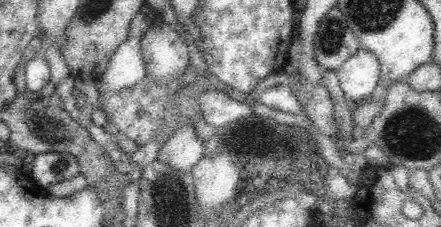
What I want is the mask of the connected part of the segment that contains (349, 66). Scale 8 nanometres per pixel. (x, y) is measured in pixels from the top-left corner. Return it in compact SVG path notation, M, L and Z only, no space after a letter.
M361 49L344 62L337 75L344 96L355 105L371 98L380 80L381 67L372 52Z

